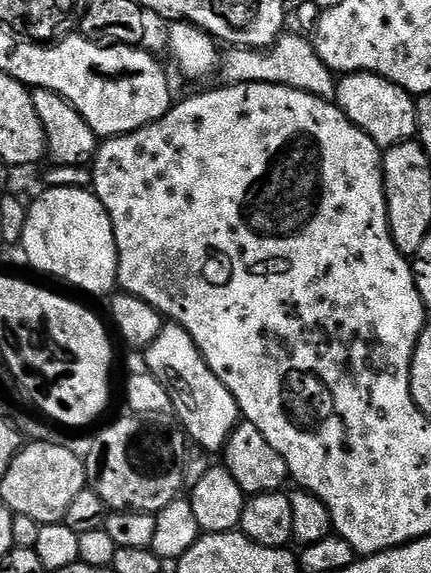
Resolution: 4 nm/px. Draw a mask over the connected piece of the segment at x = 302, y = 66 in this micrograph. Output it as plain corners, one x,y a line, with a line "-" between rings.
283,33
282,37
266,50
243,50
230,48
221,55
221,81
227,86
244,84
245,82
263,82
273,86
287,86
317,98
333,99
336,94
336,75
329,70
316,52
313,41
301,33

